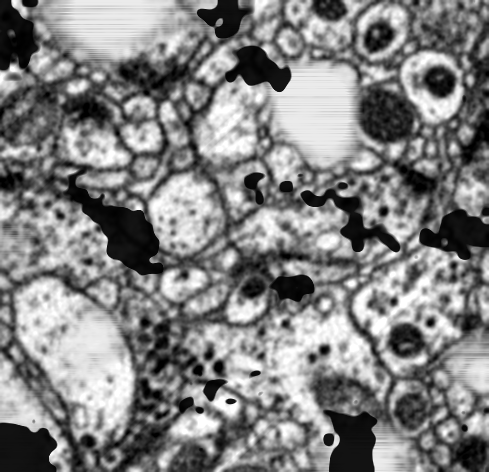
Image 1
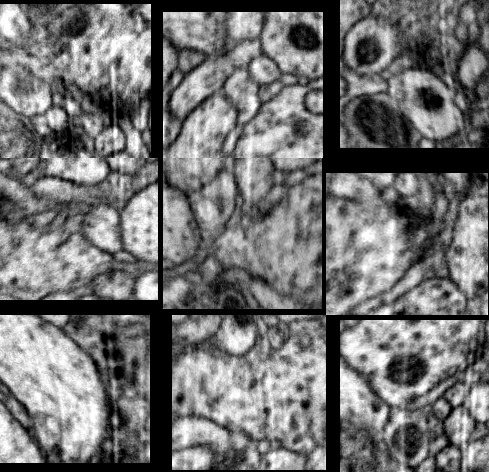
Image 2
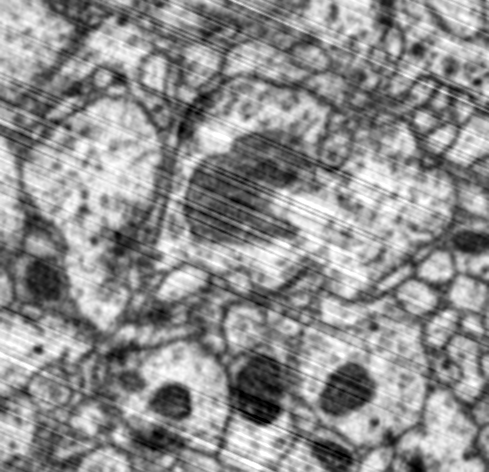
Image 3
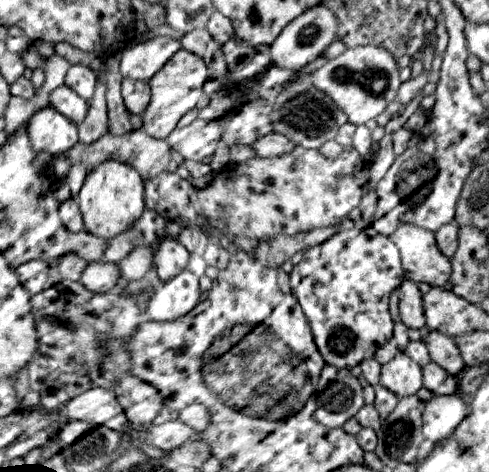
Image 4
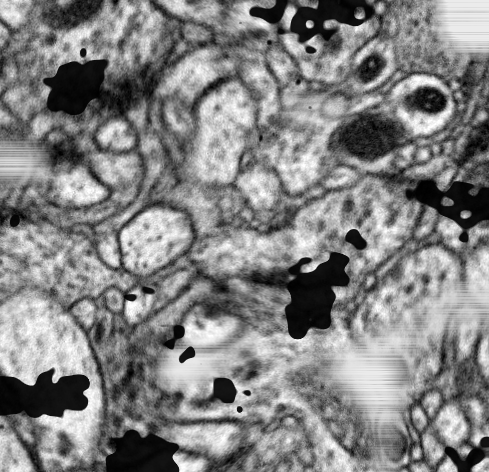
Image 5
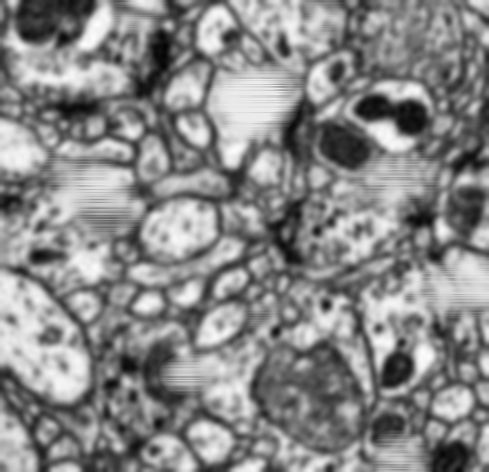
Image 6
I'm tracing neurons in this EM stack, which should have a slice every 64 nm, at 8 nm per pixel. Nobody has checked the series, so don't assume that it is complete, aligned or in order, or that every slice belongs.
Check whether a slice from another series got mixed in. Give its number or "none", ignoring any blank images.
3

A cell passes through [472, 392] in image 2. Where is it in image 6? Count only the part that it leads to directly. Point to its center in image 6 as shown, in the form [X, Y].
[454, 403]

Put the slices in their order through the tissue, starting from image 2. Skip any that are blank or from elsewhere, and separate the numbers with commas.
2, 1, 5, 4, 6

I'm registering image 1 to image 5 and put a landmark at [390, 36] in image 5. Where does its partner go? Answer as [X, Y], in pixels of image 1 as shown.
[395, 4]

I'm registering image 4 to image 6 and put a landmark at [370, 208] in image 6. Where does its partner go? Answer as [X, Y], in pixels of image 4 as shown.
[320, 174]

